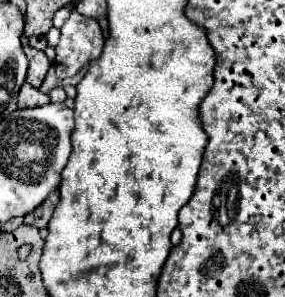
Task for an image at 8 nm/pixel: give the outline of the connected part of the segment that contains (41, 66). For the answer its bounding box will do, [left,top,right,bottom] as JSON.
[23,46,51,88]

